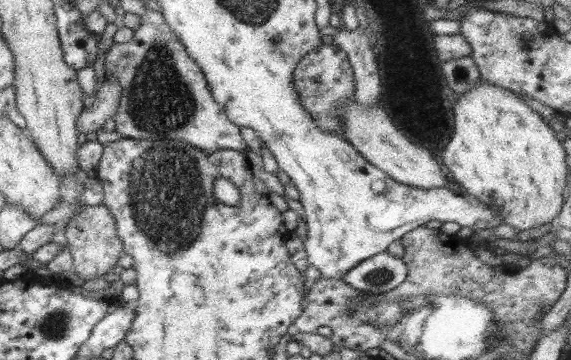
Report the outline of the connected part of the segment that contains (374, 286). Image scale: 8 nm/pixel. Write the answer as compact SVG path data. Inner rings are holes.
M387 251L360 262L341 278L348 286L369 295L390 293L407 277L406 263Z

